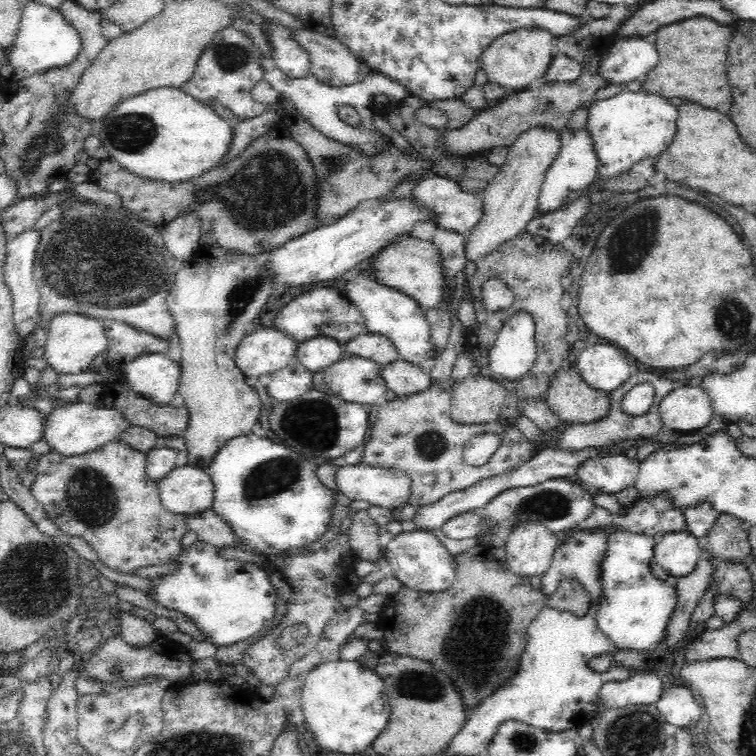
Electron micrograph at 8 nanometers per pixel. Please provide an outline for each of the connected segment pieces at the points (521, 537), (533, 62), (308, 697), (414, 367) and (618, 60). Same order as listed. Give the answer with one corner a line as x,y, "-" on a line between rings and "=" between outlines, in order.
522,520
522,522
512,526
510,534
505,540
506,554
504,561
509,570
514,574
529,578
532,576
540,577
550,566
552,554
558,548
556,541
554,533
550,532
548,527
544,526
541,522
537,520
=
524,26
499,36
481,54
481,68
486,72
490,83
494,83
511,91
524,91
536,78
544,78
552,64
552,44
554,34
545,28
=
358,661
318,664
306,676
301,710
308,730
320,748
338,754
360,754
386,729
391,715
390,702
385,697
382,680
=
395,360
384,365
382,369
386,386
395,392
398,397
410,396
425,390
433,385
430,374
422,371
419,363
=
627,35
617,39
615,48
604,54
599,68
610,84
623,84
643,79
659,61
656,44
645,36

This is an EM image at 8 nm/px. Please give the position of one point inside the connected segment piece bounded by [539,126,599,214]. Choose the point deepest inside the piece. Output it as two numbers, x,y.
576,166

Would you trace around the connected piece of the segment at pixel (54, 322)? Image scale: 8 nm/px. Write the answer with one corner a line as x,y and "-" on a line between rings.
60,313
44,323
48,336
43,358
46,360
46,366
49,366
51,371
56,374
88,372
92,360
100,352
107,350
106,334
102,328
102,321
76,313

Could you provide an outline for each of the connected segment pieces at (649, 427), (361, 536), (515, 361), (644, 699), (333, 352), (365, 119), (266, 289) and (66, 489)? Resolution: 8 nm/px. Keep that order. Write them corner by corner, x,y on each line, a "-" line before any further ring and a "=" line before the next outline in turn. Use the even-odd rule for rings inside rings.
640,370
638,374
632,372
626,382
623,382
618,388
615,388
609,393
610,408
602,418
598,418
598,420
594,420
594,422
562,422
561,425
552,428
552,430
548,430
548,432
541,431
540,440
536,443
534,451
540,452
542,449
550,449
562,451
562,453
579,453
586,449
604,449
606,447
624,443
628,440
636,441
651,439
664,427
658,410
660,401
671,390
674,390
674,387
676,387
677,384
678,383
672,380
672,378
662,378
662,376
656,376
656,374
648,372
648,370
-
642,382
649,382
653,385
655,390
653,403
644,416
628,416
624,414
620,408
622,396
624,396
632,386
636,386
636,384
=
356,510
350,516
349,539
354,550
365,560
376,561
382,557
378,546
378,528
367,510
=
520,311
514,314
498,334
496,344
490,349
489,365
494,373
500,374
508,380
518,380
522,374
528,372
537,356
536,322
531,314
=
653,670
639,672
624,682
608,682
600,690
600,710
628,704
656,704
666,687
=
318,336
299,344
295,361
315,373
317,370
332,366
344,354
344,345
334,337
=
258,46
258,63
262,69
262,80
269,82
271,87
282,97
284,103
290,104
293,110
298,111
300,116
310,123
316,130
325,134
328,138
345,142
346,144
359,144
364,150
370,150
376,140
378,140
378,132
372,126
372,112
374,110
370,102
373,95
380,94
387,97
406,98
409,96
408,91
403,86
390,81
390,78
382,74
370,73
361,83
348,86
330,86
324,82
320,82
314,75
310,74
304,78
292,79
284,74
273,60
273,53
269,56
264,56
-
342,104
348,104
356,108
356,112
360,115
359,127
351,127
344,120
340,119
338,109
=
201,244
200,248
194,252
194,255
184,263
183,271
175,276
174,286
167,296
168,310
173,319
173,329
174,332
179,337
179,345
182,349
181,359
179,365
181,366
181,377
179,380
179,387
177,392
183,396
183,405
188,411
188,422
185,430
182,432
183,438
185,439
185,446
187,452
187,462
188,465
196,466
199,468
209,468
212,465
213,456
218,452
218,449
230,438
237,437
242,434
250,434
252,424
258,422
260,410
262,410
262,402
260,402
260,395
257,390
250,386
246,382
246,376
237,367
237,362
235,359
235,354
242,339
247,336
248,332
253,329
256,324
257,319
263,314
266,307
266,302
270,298
270,294
274,292
274,287
276,287
275,280
278,279
275,276
272,265
270,265
271,253
259,253
259,254
245,254
238,250
226,250
218,246
204,245
=
124,441
107,442
104,446
88,451
84,454
64,455
58,451
52,451
48,454
37,457
38,474
34,477
34,481
30,486
32,494
43,504
47,516
61,529
66,535
76,535
83,538
96,551
98,558
102,560
110,568
115,568
120,572
132,572
142,566
160,566
164,562
168,562
170,558
176,558
184,550
183,538
190,530
187,521
187,516
183,514
174,514
170,512
161,501
159,497
159,483
150,478
146,471
147,468
147,453
136,450

